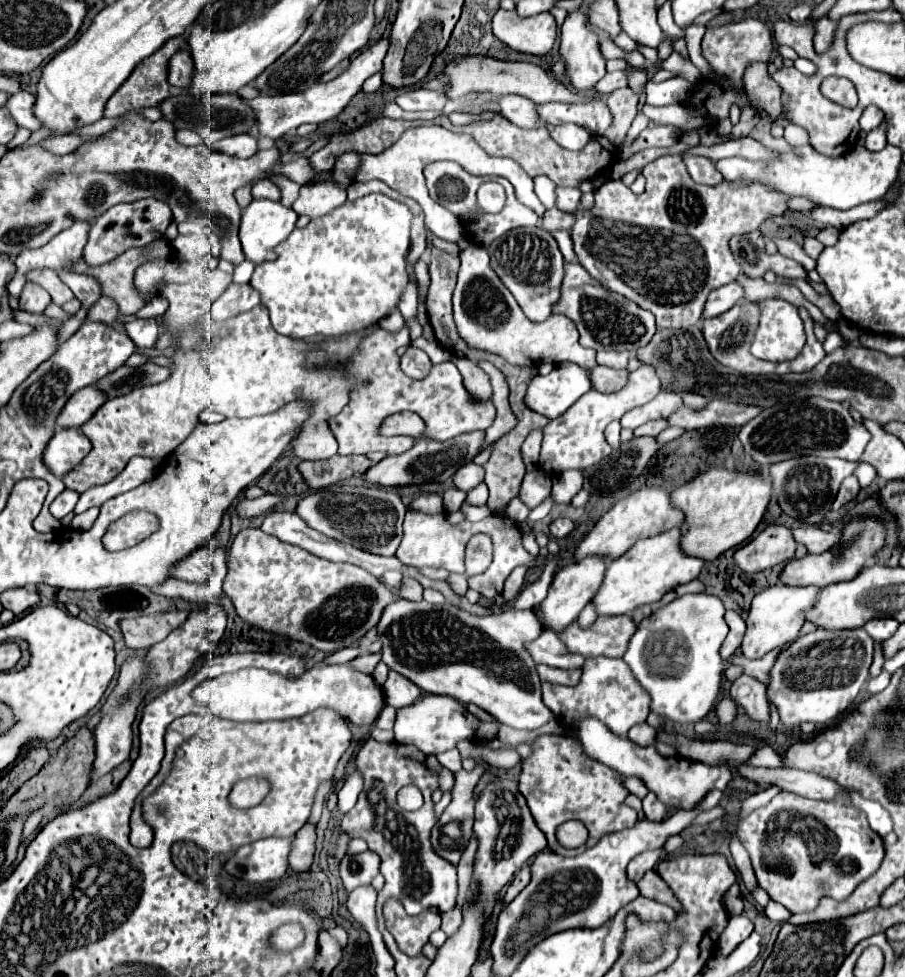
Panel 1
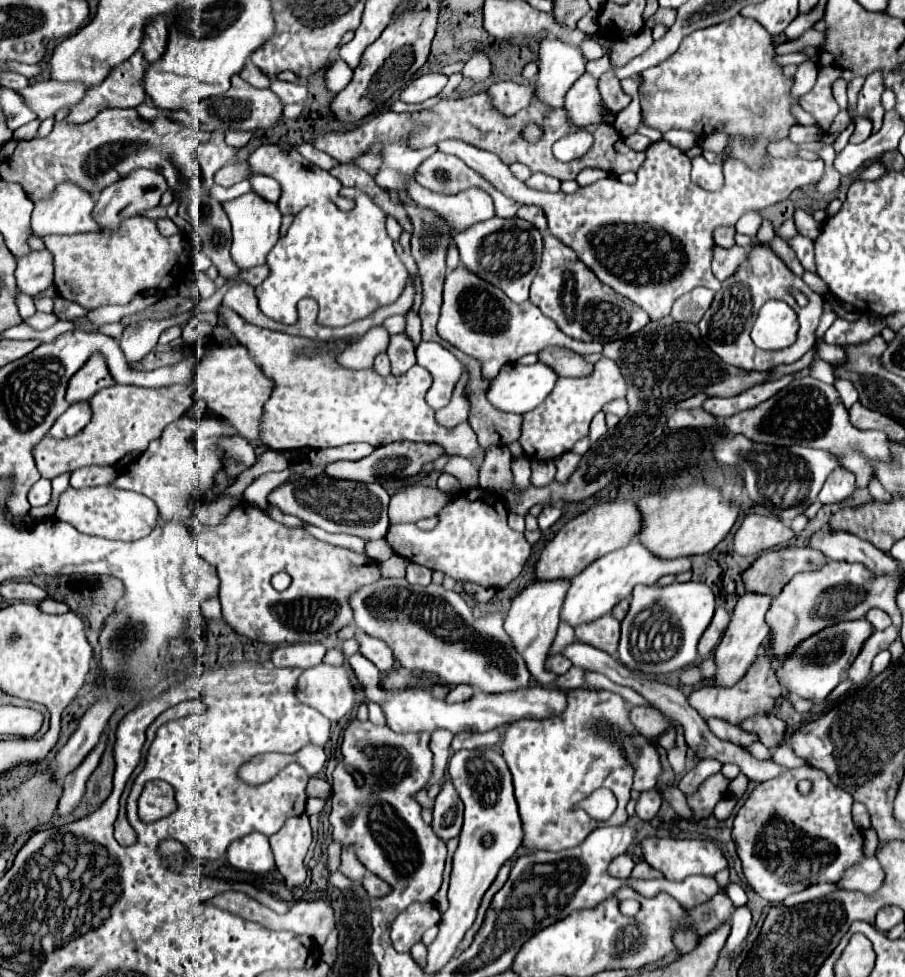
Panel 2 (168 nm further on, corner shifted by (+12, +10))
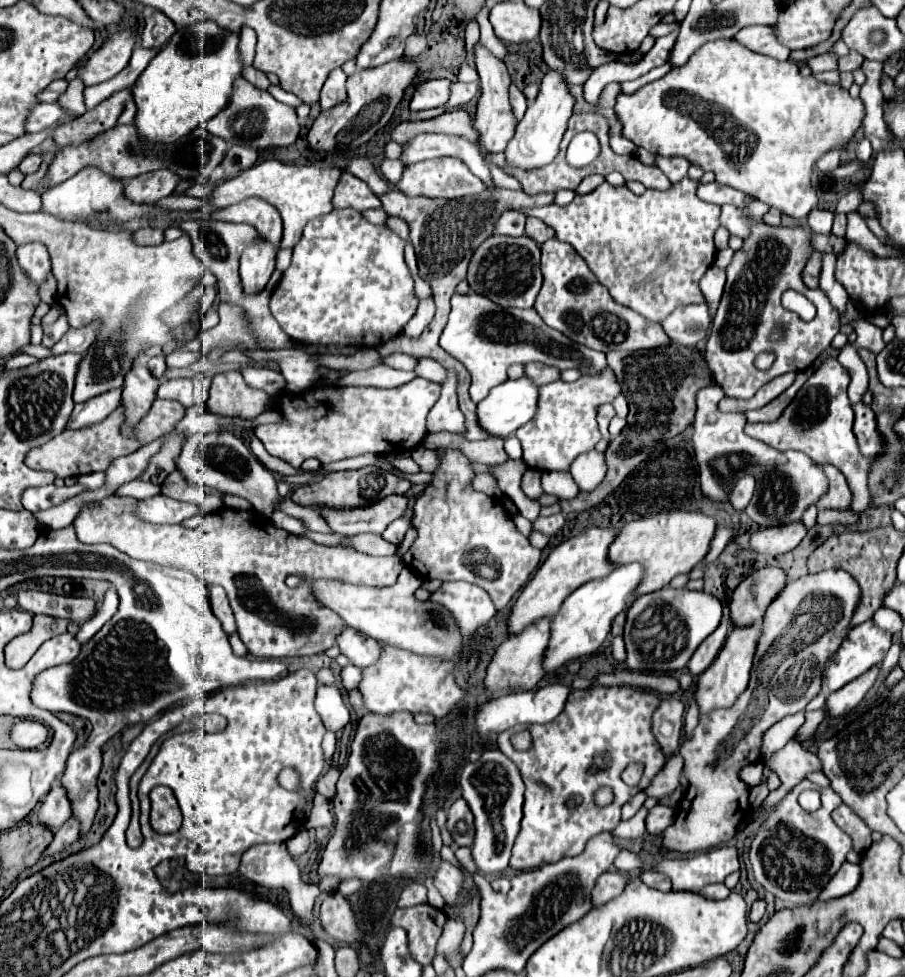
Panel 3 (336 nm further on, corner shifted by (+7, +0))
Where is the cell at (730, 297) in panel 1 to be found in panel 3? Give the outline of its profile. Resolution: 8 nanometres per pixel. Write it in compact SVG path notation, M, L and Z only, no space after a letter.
M702 303L678 307L662 321L662 327L672 341L678 341L680 345L698 345L698 341L706 339L710 323L710 309Z

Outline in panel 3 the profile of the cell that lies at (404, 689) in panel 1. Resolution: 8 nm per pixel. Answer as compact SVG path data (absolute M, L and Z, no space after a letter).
M346 627L340 633L336 643L342 655L346 655L350 663L356 667L370 667L382 655L382 647L378 641L374 641L372 637L364 637L364 633L358 633L356 629L350 629L350 627Z

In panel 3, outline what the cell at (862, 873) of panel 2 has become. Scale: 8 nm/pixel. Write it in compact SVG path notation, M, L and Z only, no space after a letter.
M854 863L842 865L842 869L832 877L830 885L826 885L826 889L820 893L820 901L828 901L828 899L842 897L846 893L852 893L858 887L860 879L862 879L860 865L854 865Z

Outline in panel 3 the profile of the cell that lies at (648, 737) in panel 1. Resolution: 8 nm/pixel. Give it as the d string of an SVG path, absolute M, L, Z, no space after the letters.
M664 699L652 713L652 733L666 755L672 755L682 737L684 705L680 699Z

